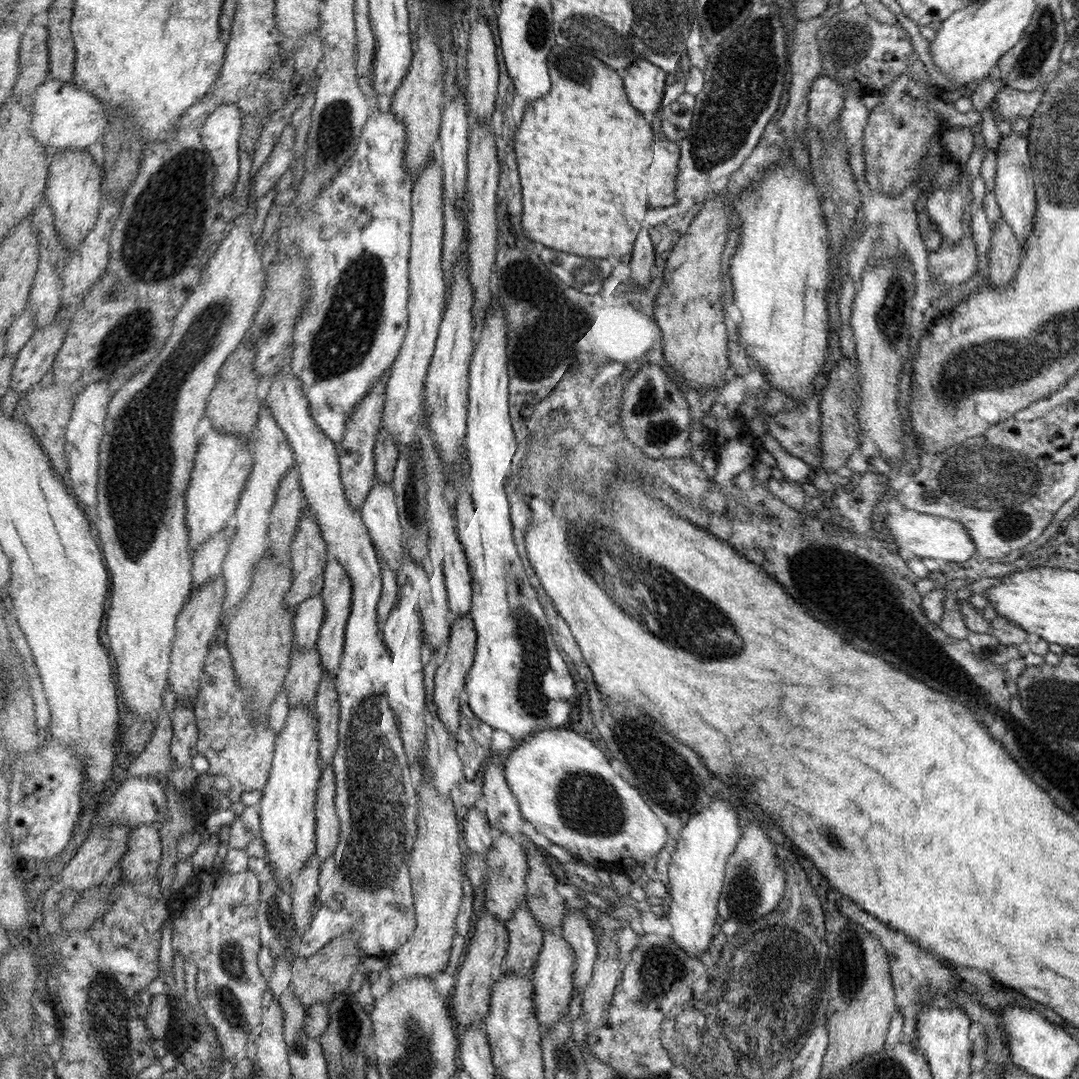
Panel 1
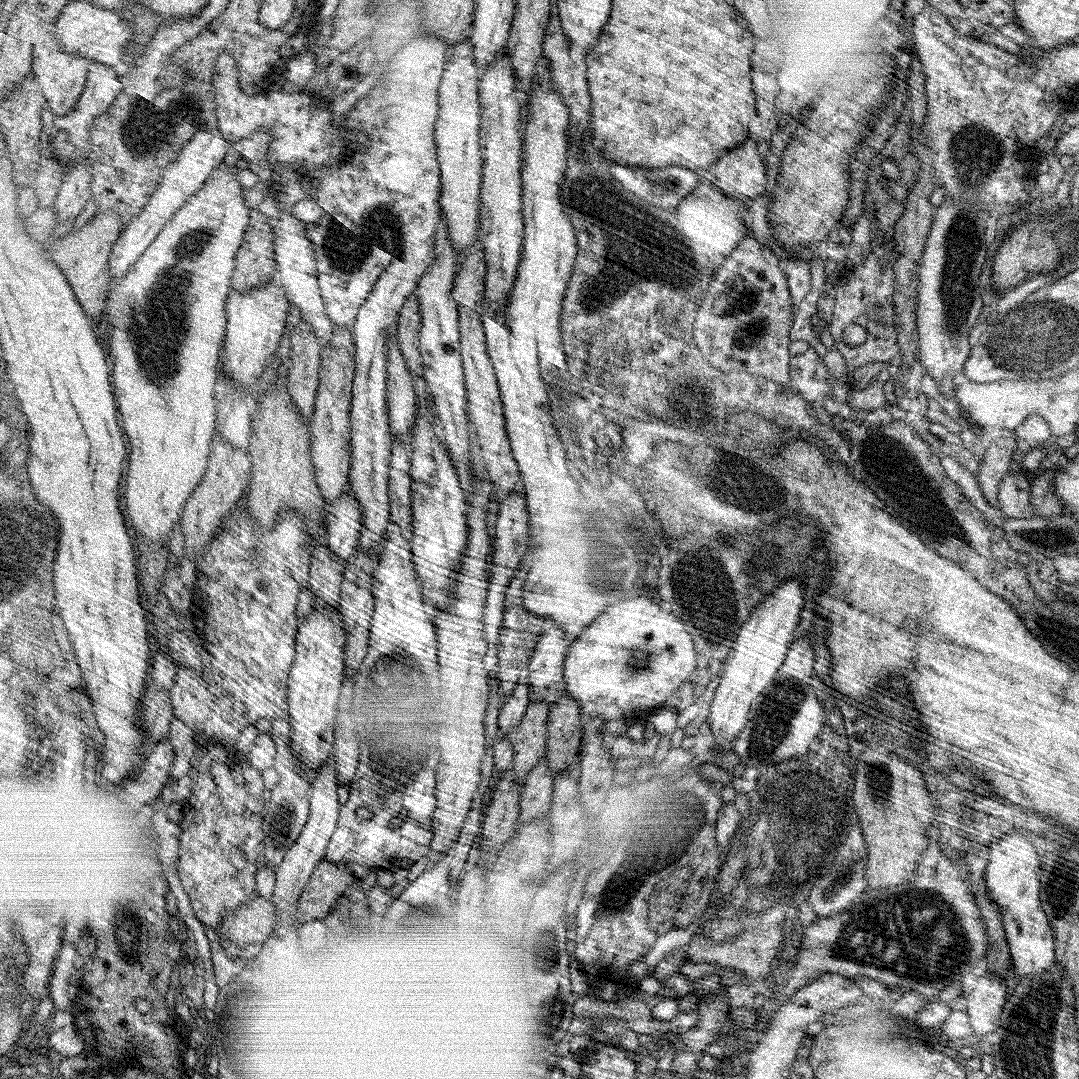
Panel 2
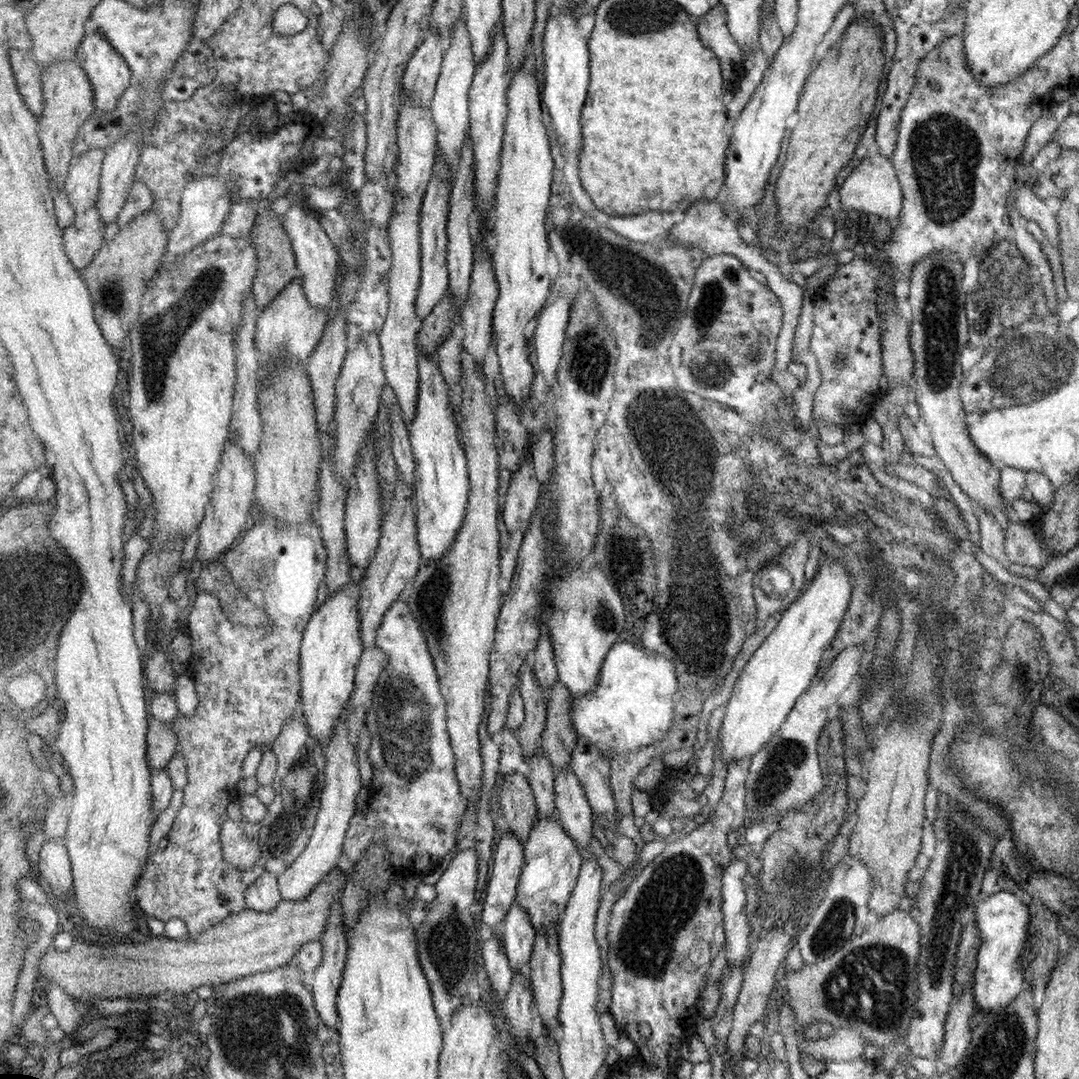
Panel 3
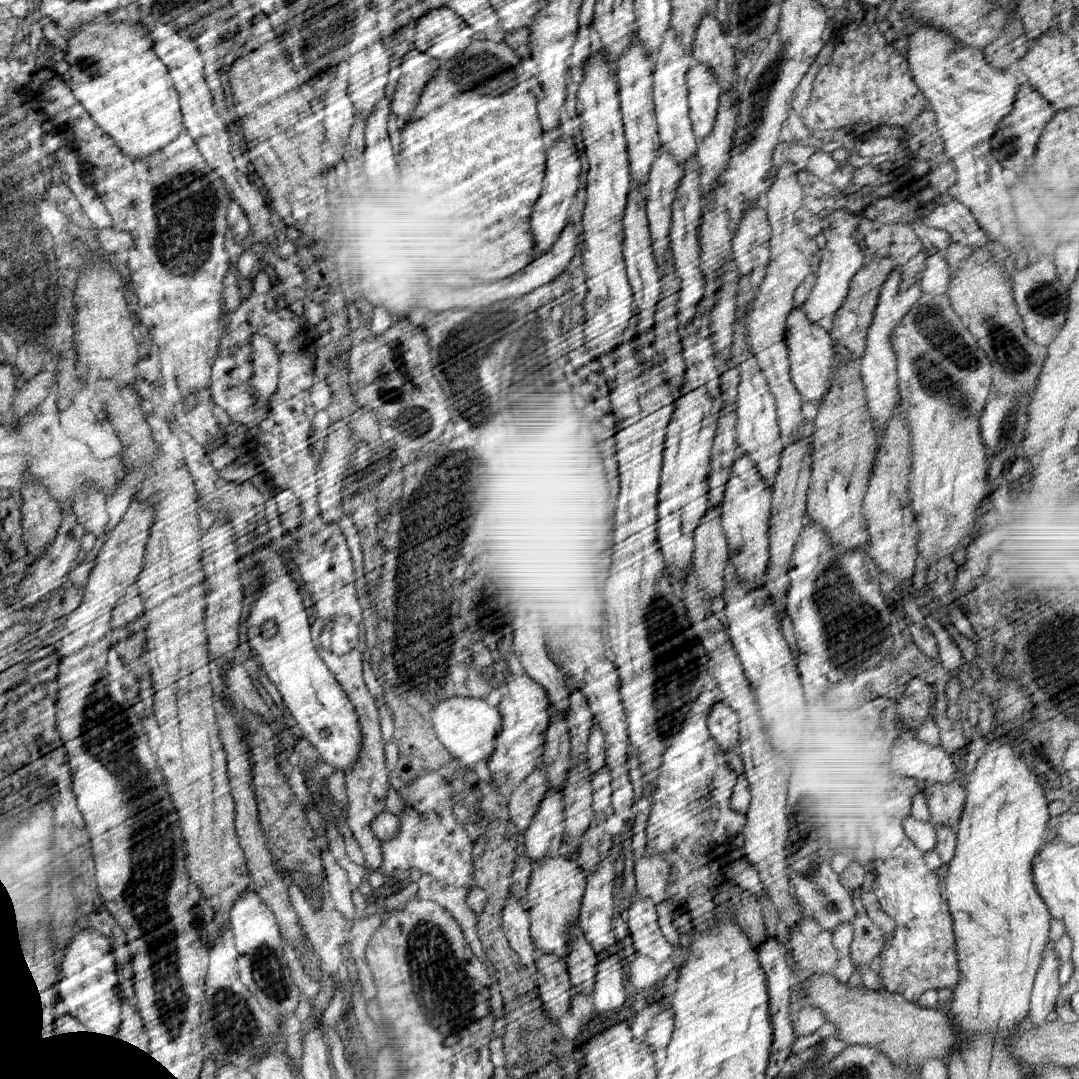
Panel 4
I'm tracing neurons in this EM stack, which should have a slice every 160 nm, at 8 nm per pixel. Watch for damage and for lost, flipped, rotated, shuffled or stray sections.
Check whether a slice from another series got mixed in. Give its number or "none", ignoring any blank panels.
none

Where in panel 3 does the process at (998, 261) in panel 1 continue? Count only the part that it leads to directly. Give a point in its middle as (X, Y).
(1074, 250)

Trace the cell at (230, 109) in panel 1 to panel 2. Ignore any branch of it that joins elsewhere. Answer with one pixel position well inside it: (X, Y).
(389, 189)

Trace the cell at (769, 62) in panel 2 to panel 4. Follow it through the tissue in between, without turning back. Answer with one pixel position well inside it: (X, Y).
(417, 68)

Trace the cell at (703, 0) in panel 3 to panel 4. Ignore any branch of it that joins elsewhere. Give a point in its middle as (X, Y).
(441, 34)

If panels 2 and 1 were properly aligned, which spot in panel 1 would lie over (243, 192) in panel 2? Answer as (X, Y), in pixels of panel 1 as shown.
(240, 289)

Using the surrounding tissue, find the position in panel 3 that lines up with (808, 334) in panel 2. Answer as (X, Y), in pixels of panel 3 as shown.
(789, 361)

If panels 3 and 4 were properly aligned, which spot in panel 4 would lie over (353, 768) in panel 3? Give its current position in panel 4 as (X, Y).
(755, 836)

